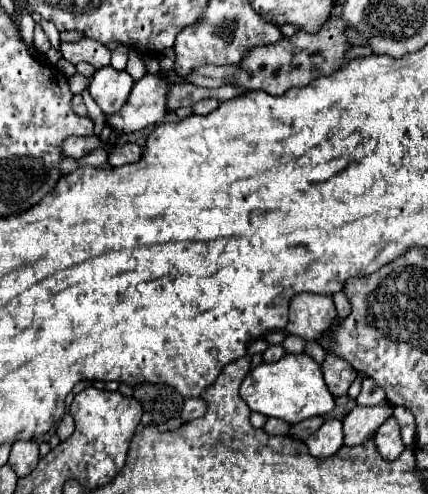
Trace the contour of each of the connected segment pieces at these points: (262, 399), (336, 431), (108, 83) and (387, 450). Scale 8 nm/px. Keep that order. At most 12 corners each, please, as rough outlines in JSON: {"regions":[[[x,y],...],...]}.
{"regions":[[[306,353],[260,363],[242,381],[250,411],[298,423],[334,397]],[[328,419],[306,439],[310,455],[330,457],[344,445],[342,421]],[[108,65],[88,91],[110,115],[126,103],[134,79]],[[390,417],[374,435],[388,461],[404,451],[400,425]]]}

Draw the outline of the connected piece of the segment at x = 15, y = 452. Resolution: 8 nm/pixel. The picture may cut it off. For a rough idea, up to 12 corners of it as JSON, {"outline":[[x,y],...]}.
{"outline":[[16,441],[8,465],[26,477],[38,464],[38,443]]}

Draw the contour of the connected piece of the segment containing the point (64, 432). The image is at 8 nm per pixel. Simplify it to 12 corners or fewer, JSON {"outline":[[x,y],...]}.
{"outline":[[64,413],[56,435],[64,441],[74,431],[74,419]]}

